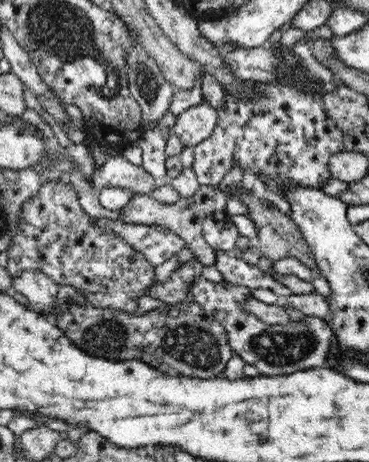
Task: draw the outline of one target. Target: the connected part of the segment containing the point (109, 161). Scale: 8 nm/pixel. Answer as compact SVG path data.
M121 154L108 157L105 161L92 176L91 186L94 190L120 187L132 193L148 195L156 188L155 178L144 167L128 163Z

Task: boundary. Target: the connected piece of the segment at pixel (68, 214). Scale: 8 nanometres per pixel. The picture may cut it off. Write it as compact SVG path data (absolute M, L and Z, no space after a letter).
M69 179L43 180L40 192L22 206L18 234L7 248L6 270L11 277L23 270L40 270L59 285L76 287L94 307L144 313L137 300L156 280L155 266L119 236L98 228L95 220L78 203Z

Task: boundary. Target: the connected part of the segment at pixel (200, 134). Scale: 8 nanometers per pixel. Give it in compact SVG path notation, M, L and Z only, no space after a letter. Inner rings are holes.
M204 101L178 115L173 132L185 147L196 147L212 134L217 122L217 110Z

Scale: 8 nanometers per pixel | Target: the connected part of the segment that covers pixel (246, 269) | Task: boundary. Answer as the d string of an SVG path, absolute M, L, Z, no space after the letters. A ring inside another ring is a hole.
M215 250L215 266L224 281L230 284L248 287L251 291L257 288L272 290L281 300L292 294L290 288L265 274L257 265L248 264L243 258L239 259L234 253Z

